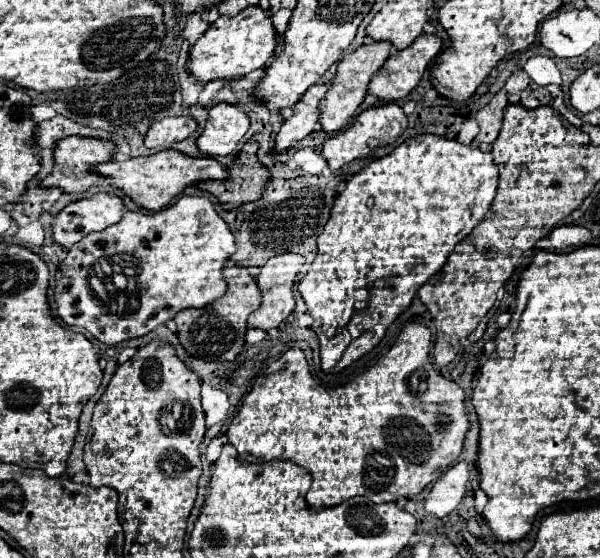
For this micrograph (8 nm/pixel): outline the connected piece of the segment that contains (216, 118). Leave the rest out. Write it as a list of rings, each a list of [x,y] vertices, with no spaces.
[[[217,103],[209,109],[209,119],[203,133],[197,137],[197,149],[203,155],[229,155],[233,153],[239,139],[249,129],[249,117],[237,107]]]

